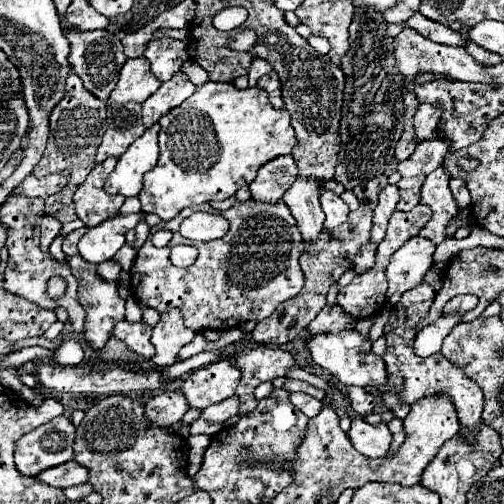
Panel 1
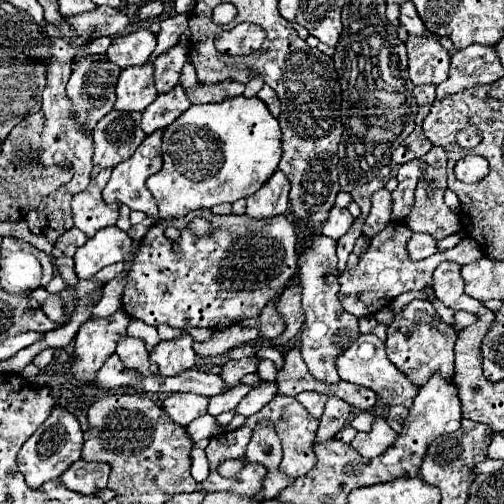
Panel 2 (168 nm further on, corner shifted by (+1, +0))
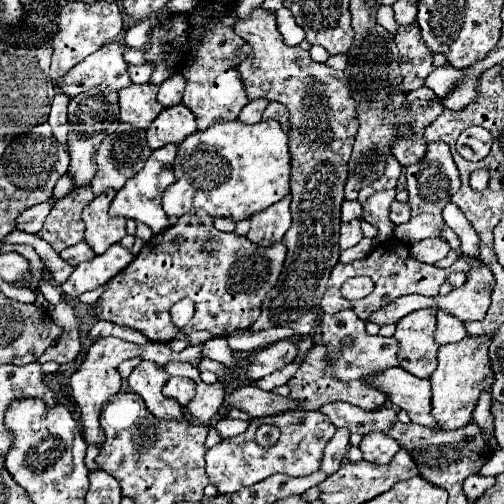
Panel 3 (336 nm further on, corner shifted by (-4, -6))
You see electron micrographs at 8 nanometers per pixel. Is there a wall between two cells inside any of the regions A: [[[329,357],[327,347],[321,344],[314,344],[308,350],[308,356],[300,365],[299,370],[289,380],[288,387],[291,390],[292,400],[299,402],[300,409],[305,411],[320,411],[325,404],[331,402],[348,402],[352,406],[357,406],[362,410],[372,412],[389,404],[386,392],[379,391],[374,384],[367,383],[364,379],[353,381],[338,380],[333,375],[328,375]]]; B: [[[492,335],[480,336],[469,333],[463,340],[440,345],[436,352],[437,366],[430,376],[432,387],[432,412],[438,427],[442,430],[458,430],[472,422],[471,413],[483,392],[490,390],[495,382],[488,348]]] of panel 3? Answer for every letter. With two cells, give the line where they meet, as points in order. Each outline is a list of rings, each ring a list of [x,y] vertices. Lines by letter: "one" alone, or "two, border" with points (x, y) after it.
A: one
B: one

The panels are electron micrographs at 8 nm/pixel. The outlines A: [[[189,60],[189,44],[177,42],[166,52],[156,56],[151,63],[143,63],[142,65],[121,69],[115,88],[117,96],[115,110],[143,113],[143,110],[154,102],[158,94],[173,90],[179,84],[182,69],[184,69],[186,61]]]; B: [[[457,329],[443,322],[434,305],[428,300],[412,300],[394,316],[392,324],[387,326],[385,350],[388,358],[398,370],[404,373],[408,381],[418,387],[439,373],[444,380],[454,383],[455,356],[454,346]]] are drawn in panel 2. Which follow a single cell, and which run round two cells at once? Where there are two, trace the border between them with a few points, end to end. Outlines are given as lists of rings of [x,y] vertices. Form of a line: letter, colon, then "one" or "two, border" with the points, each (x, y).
A: two, border (151, 62), (153, 66), (153, 82), (158, 93)
B: one

